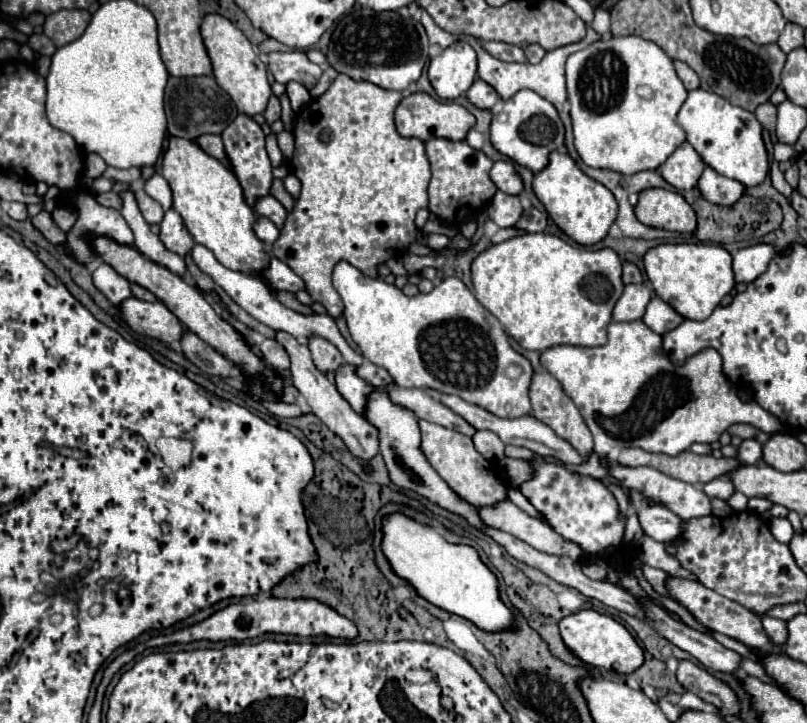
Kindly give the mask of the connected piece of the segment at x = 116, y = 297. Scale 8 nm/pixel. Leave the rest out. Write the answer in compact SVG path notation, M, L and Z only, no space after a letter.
M105 262L93 272L93 282L95 286L107 296L107 300L113 306L121 306L123 300L131 298L131 290L129 290L129 282L119 276L111 266L107 266Z

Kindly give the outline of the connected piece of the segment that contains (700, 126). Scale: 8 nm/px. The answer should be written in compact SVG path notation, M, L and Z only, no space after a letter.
M691 90L689 98L677 114L677 124L685 130L687 142L717 174L739 180L743 186L757 186L769 174L769 156L763 144L763 126L753 112L731 104L707 90Z

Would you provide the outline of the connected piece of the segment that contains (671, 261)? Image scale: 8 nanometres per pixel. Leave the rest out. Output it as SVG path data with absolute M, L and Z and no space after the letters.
M659 244L645 258L645 274L655 294L687 320L705 320L735 286L731 254L717 244Z

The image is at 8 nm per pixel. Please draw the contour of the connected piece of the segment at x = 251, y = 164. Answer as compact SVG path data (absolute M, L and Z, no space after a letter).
M239 114L221 134L223 138L223 146L225 146L225 154L227 154L227 160L231 164L231 170L235 174L235 178L239 180L241 188L243 188L243 196L245 196L245 202L255 208L255 202L263 196L269 194L269 188L271 188L271 182L273 182L273 166L269 162L269 156L267 156L267 150L265 150L265 134L261 130L261 126L245 116L245 114Z

